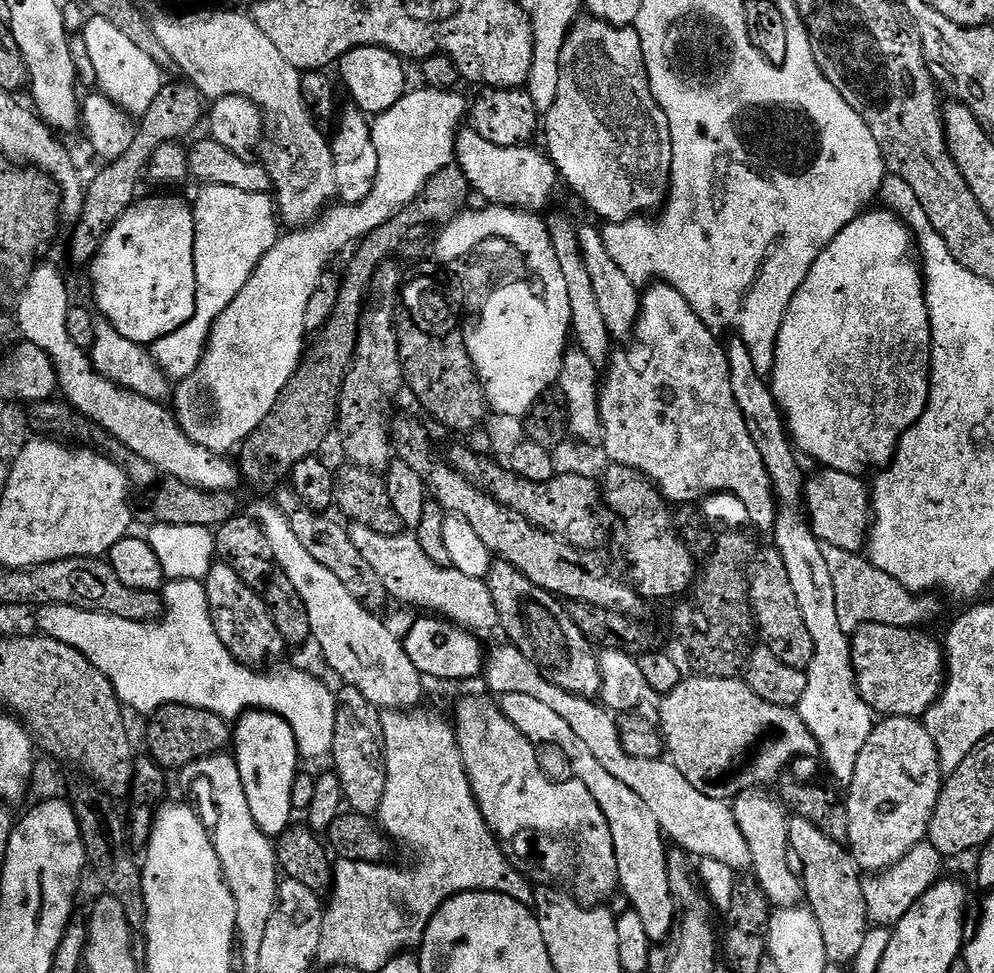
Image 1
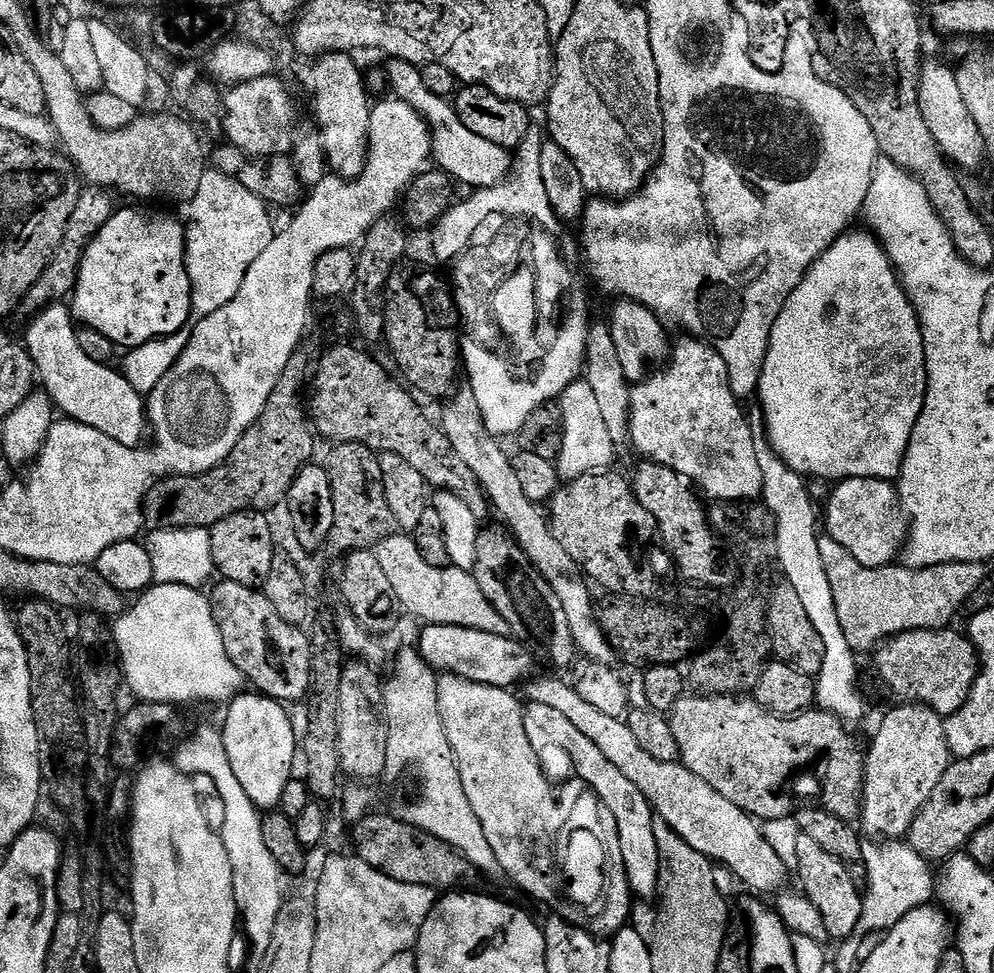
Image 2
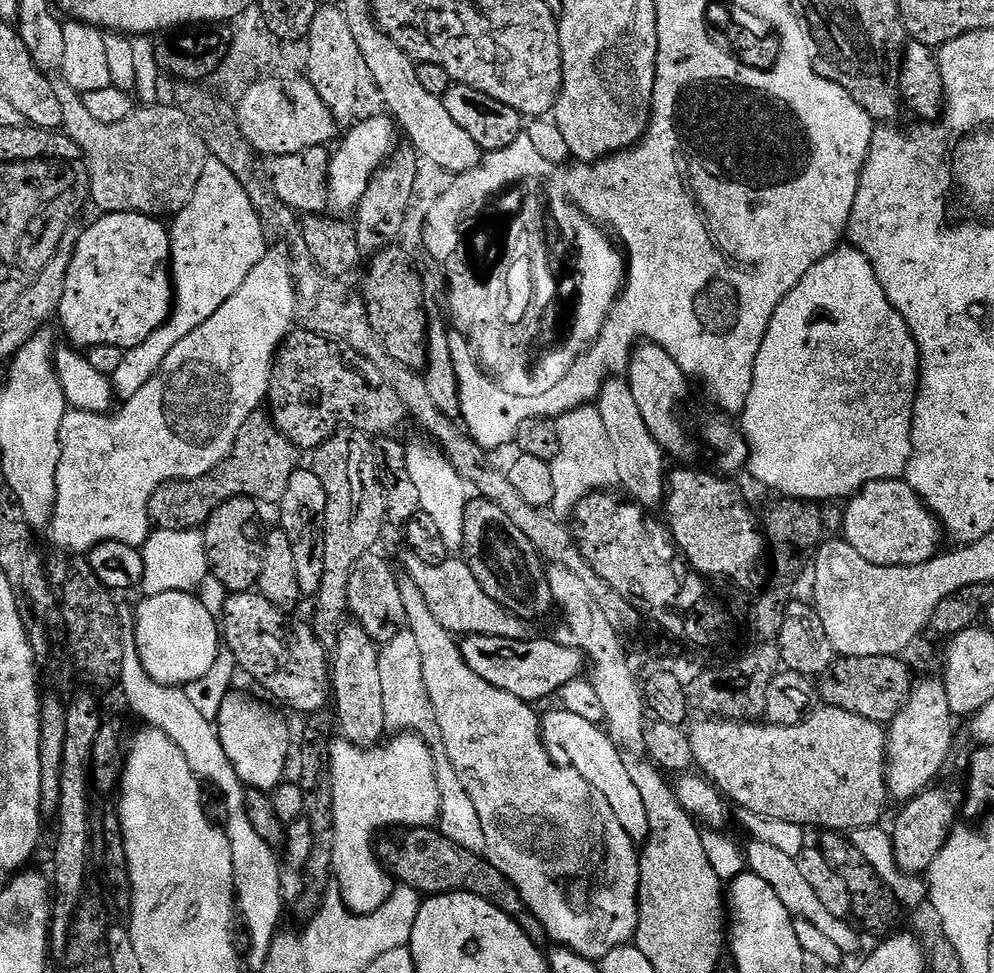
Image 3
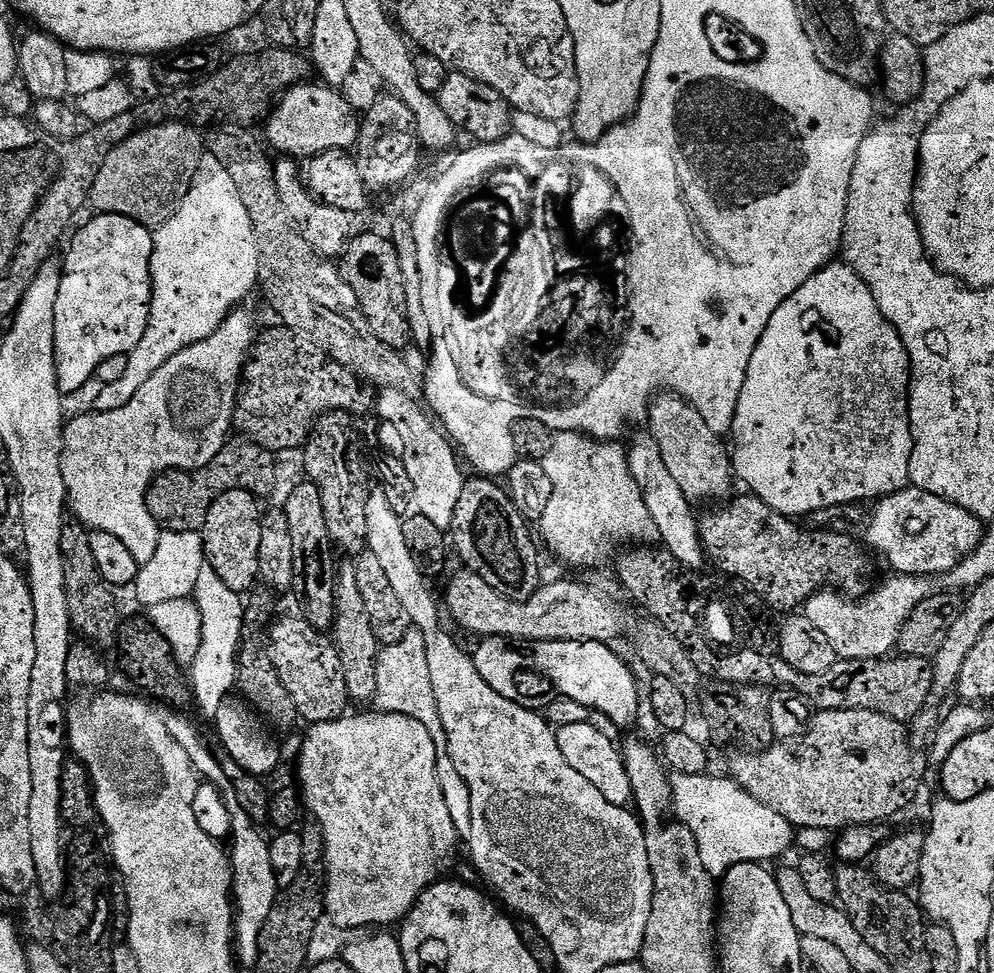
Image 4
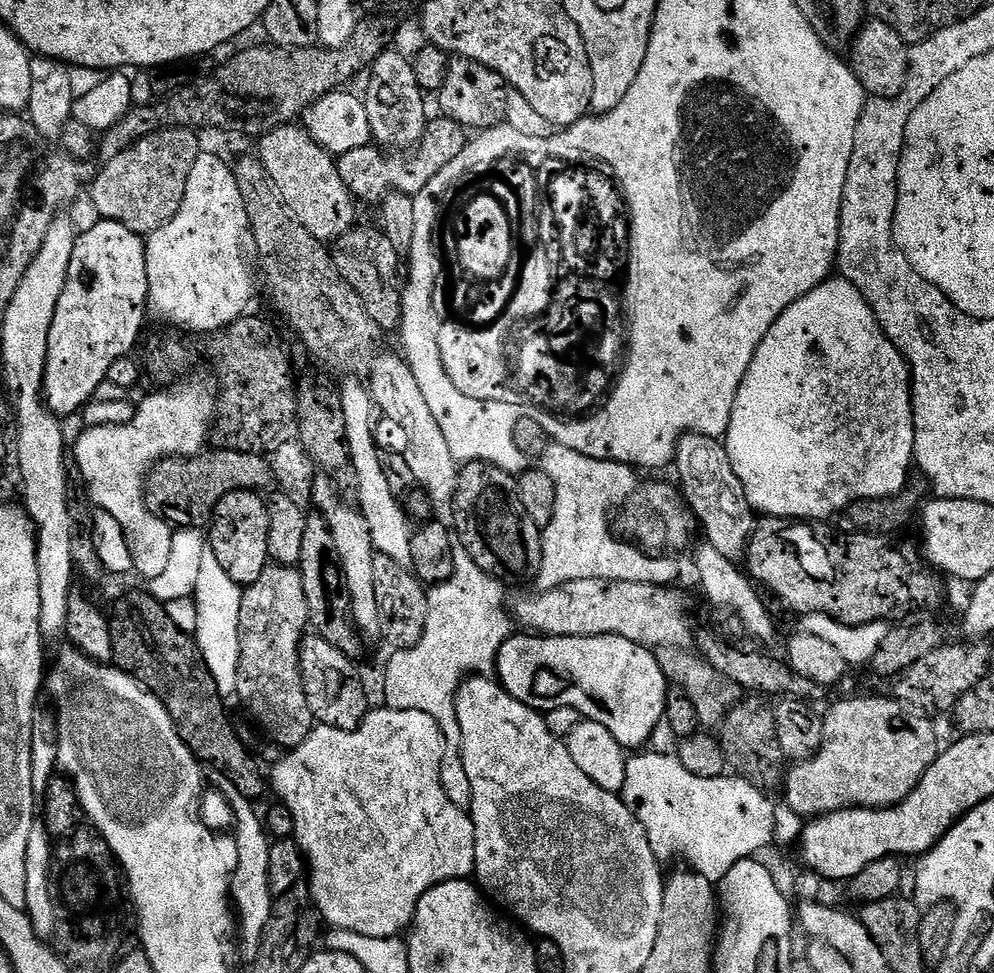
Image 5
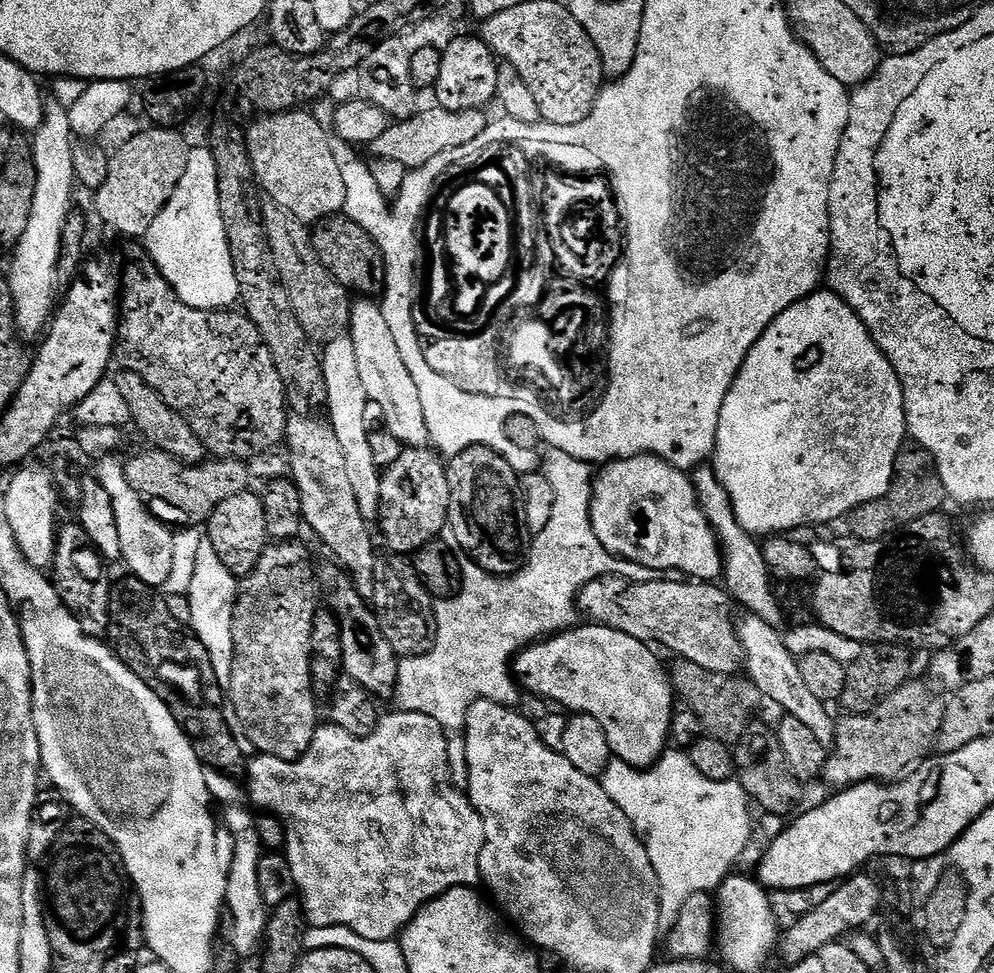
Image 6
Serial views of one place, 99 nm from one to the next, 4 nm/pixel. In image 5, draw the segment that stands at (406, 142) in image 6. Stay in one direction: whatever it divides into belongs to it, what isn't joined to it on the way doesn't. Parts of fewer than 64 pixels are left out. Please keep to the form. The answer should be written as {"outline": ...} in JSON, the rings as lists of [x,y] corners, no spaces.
{"outline":[[[447,118],[429,119],[424,137],[416,145],[409,160],[399,160],[399,155],[389,154],[376,146],[350,150],[346,158],[339,161],[342,182],[351,190],[357,201],[374,200],[380,202],[388,192],[404,192],[410,197],[416,196],[442,170],[442,166],[450,166],[454,158],[461,153],[466,143],[465,129]]]}

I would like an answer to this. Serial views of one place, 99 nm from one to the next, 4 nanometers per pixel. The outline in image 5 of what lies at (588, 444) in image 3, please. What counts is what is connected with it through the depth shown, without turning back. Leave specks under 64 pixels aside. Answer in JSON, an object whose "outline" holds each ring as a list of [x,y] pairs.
{"outline":[[[549,442],[538,464],[550,474],[558,498],[554,502],[554,518],[550,518],[550,526],[542,530],[542,566],[534,580],[537,589],[556,588],[571,580],[595,576],[639,578],[647,584],[665,586],[677,583],[680,568],[674,561],[667,560],[664,554],[649,554],[635,543],[618,538],[613,525],[612,528],[608,525],[612,508],[619,509],[636,491],[637,469],[622,462],[586,458],[586,454],[578,454],[578,450],[555,442]]]}

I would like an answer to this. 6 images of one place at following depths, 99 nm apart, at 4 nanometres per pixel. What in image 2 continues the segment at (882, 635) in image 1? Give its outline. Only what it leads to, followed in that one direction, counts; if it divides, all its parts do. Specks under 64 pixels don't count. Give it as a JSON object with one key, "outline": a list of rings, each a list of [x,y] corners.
{"outline":[[[914,630],[903,632],[897,636],[890,636],[883,644],[875,649],[876,676],[888,687],[892,696],[897,696],[897,701],[906,704],[922,704],[926,708],[937,712],[941,718],[953,715],[966,702],[966,698],[972,689],[972,683],[976,681],[978,671],[978,657],[972,646],[971,640],[953,630]]]}

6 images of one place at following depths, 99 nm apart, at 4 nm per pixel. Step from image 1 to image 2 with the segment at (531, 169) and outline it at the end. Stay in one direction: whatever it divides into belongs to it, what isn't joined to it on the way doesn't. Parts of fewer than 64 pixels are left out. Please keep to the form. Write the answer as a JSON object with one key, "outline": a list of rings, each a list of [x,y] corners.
{"outline":[[[389,59],[388,80],[397,97],[405,100],[414,110],[428,121],[432,133],[432,156],[437,160],[439,167],[452,177],[453,181],[469,184],[469,189],[488,188],[493,184],[507,179],[510,169],[509,149],[494,146],[494,142],[486,142],[486,138],[478,138],[456,116],[456,109],[443,96],[430,94],[422,82],[422,74],[417,65],[405,60]]]}

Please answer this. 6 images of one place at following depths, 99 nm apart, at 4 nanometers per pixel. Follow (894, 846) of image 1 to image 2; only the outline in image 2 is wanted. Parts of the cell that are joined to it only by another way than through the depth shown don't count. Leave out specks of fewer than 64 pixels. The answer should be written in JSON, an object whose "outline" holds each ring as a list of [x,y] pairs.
{"outline":[[[901,703],[896,707],[900,708],[890,709],[881,718],[864,758],[858,828],[865,837],[880,842],[907,837],[914,818],[934,794],[934,786],[950,763],[941,716],[922,704]]]}

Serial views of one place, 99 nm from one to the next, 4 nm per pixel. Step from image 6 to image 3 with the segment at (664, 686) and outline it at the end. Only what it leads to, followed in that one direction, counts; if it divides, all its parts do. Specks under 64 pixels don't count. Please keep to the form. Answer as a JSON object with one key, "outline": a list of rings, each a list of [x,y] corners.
{"outline":[[[466,636],[460,644],[460,653],[478,674],[478,678],[486,678],[490,686],[498,686],[498,690],[506,690],[506,694],[514,694],[514,698],[537,702],[547,696],[555,697],[566,682],[577,679],[586,660],[580,648],[559,644],[556,640],[507,640],[506,638],[494,638],[493,636]]]}

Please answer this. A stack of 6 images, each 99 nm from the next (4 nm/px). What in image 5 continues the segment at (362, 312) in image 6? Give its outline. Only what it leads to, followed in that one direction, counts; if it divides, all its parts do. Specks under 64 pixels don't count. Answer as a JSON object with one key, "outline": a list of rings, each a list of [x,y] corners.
{"outline":[[[377,355],[372,362],[370,373],[370,391],[377,409],[380,408],[404,431],[408,439],[408,445],[402,448],[403,456],[413,471],[415,483],[426,493],[433,505],[451,505],[453,496],[456,495],[456,477],[458,475],[458,463],[454,454],[450,454],[450,446],[434,414],[430,414],[430,406],[426,406],[426,398],[422,398],[422,390],[418,387],[418,381],[410,370],[408,361],[403,355],[384,356]]]}

